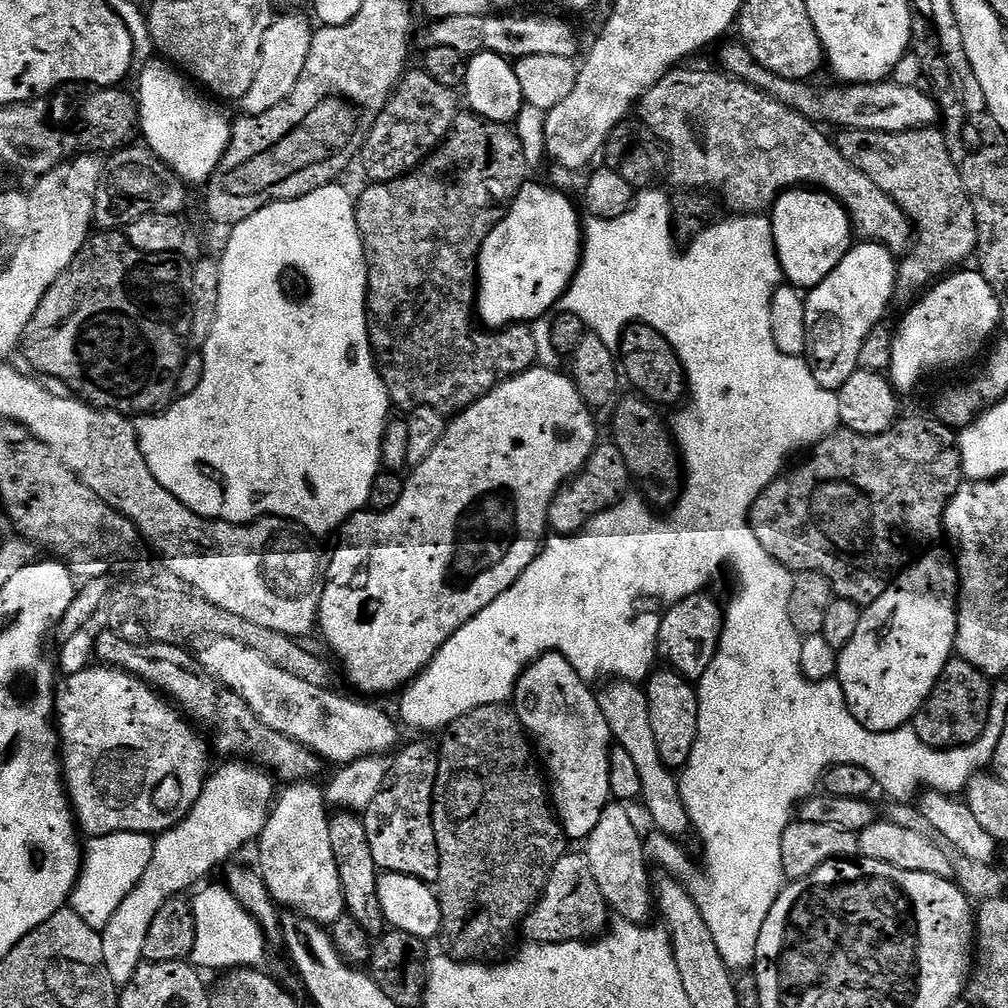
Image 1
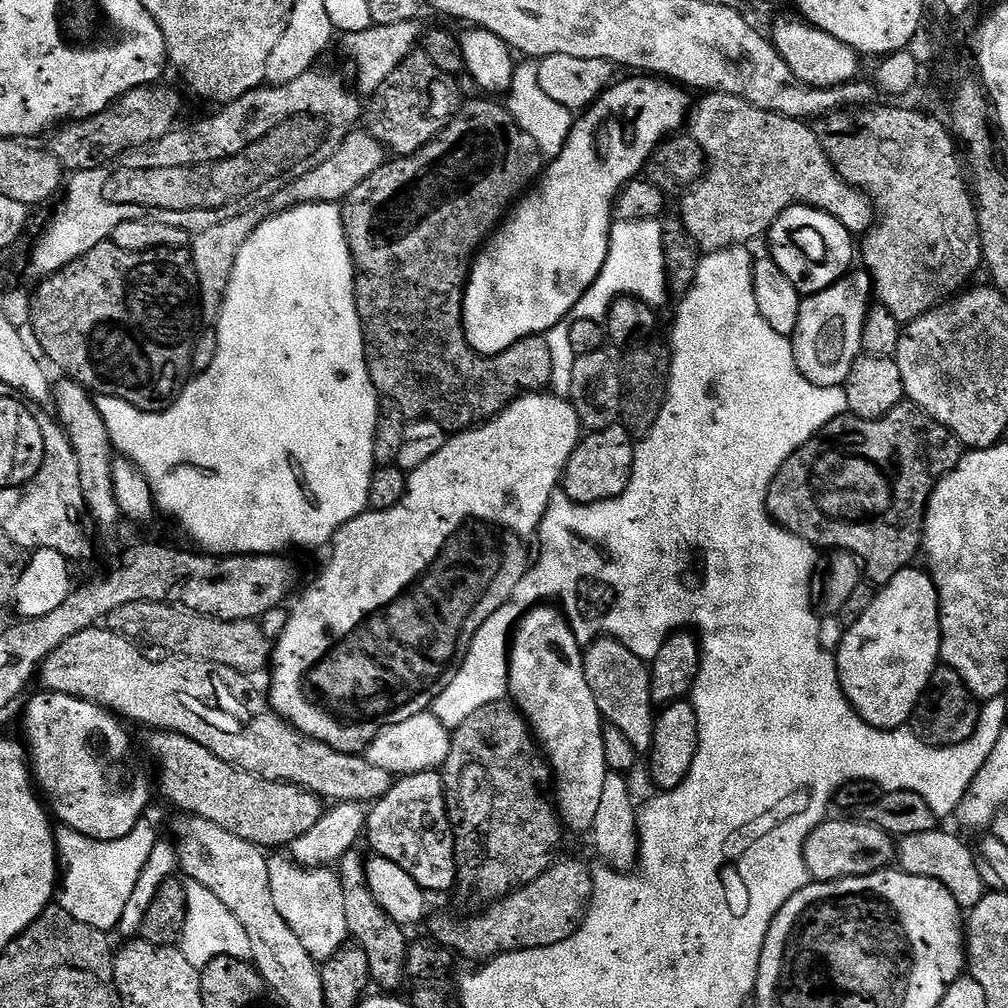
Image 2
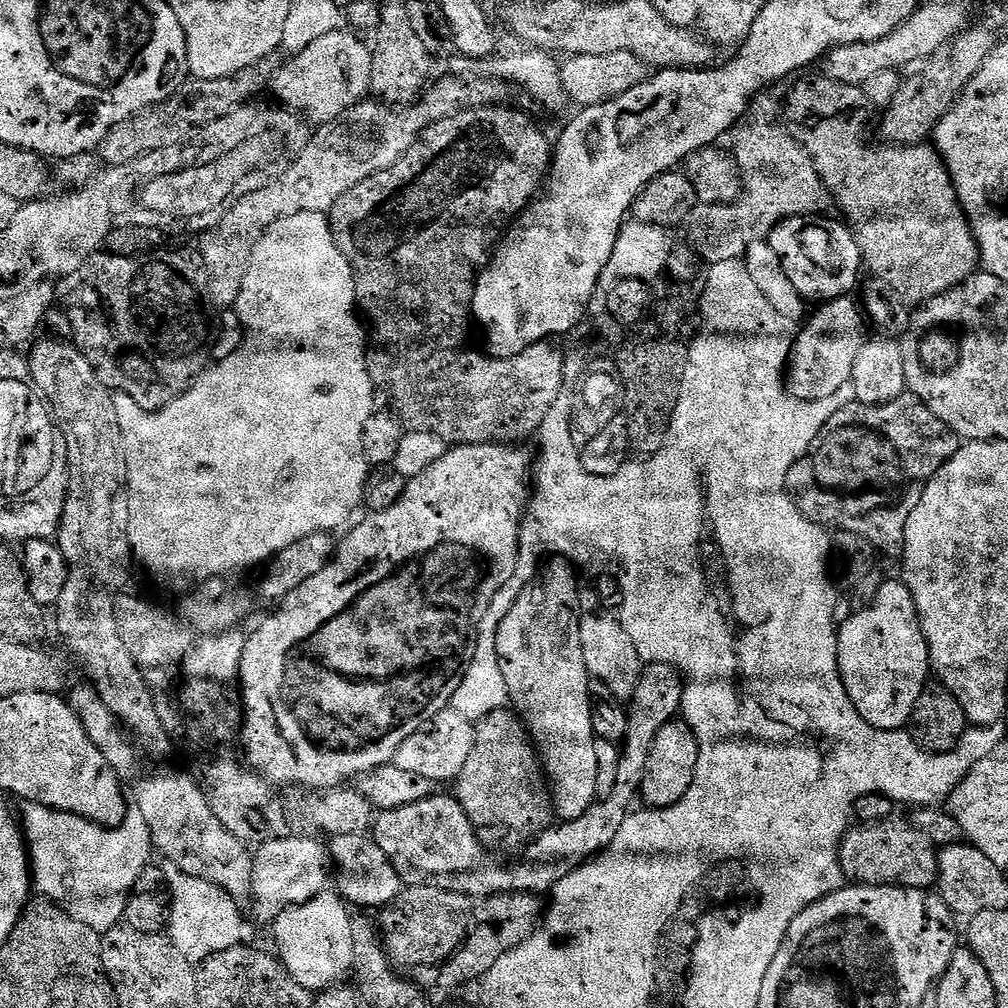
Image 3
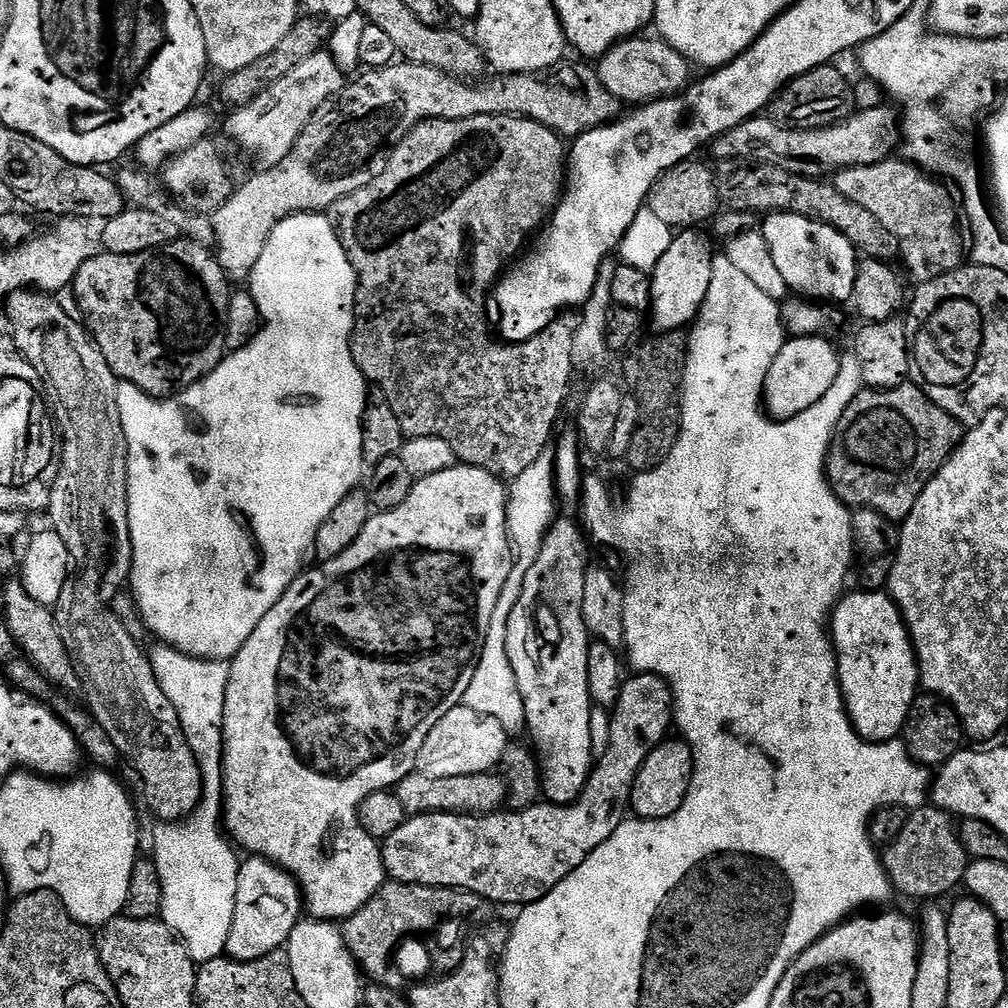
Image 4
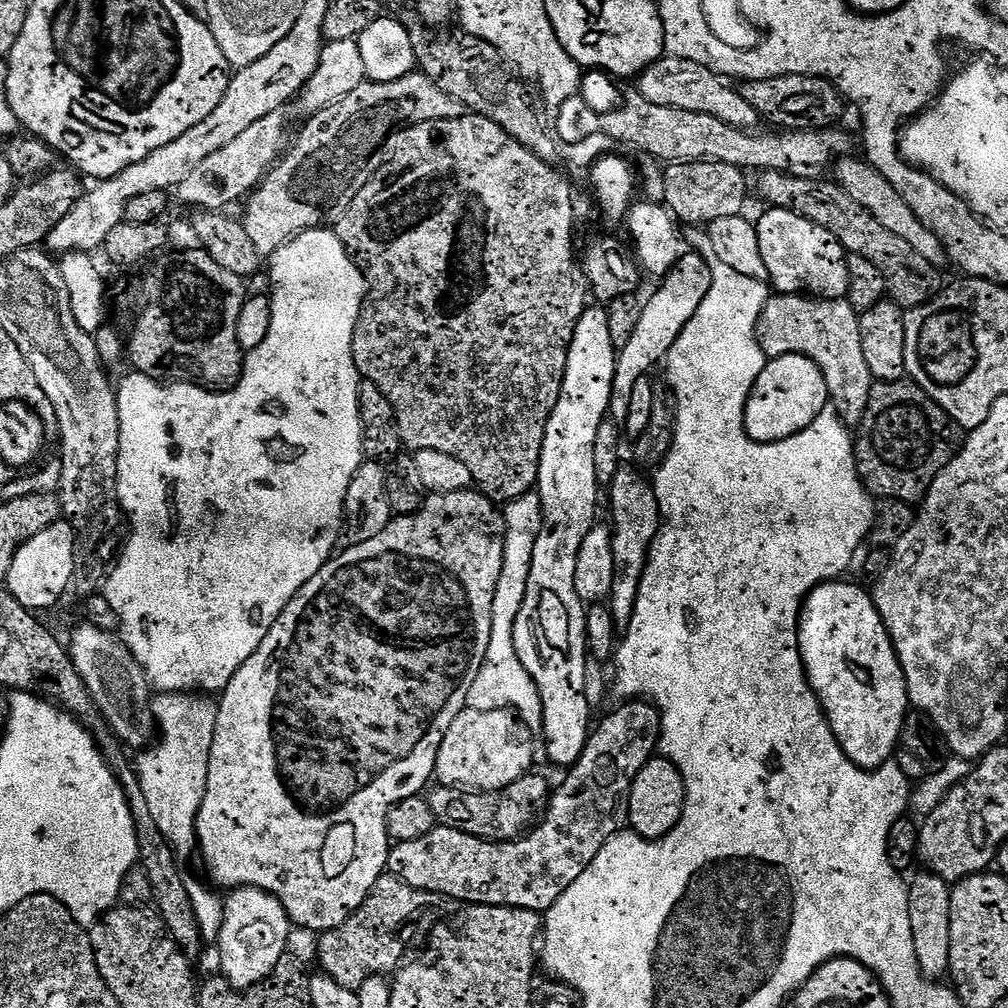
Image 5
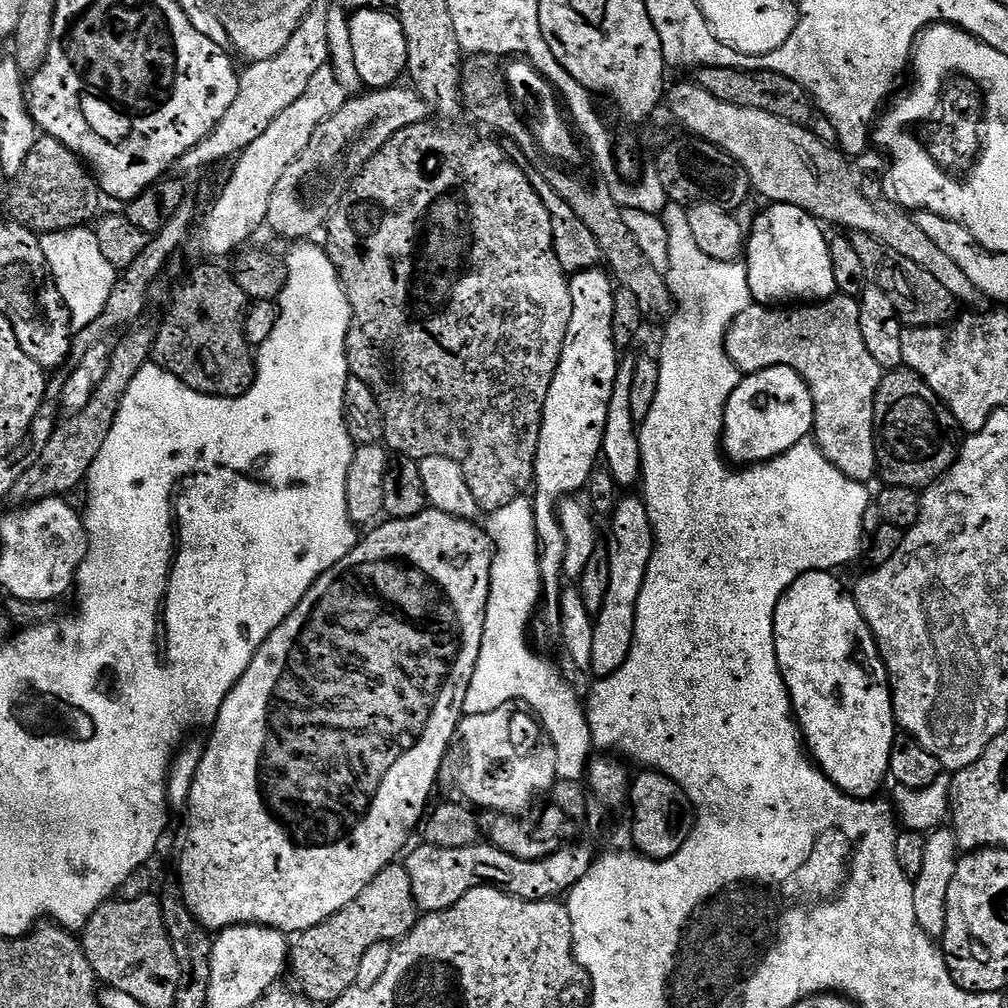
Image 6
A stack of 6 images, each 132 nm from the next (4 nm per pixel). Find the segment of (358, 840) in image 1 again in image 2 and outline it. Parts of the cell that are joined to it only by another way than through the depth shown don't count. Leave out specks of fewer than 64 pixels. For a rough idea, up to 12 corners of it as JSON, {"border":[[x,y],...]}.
{"border":[[342,854],[342,906],[371,983],[406,984],[409,937],[370,894],[366,860]]}

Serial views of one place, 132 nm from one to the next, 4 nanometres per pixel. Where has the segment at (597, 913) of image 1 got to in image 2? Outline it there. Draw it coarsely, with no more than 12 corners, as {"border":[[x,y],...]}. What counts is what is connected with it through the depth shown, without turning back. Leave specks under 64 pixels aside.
{"border":[[576,860],[489,903],[427,921],[457,957],[487,962],[566,942],[592,900]]}

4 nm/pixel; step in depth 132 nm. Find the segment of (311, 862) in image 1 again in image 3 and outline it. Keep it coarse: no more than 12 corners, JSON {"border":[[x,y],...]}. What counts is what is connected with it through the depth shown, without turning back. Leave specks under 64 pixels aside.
{"border":[[325,890],[271,925],[309,992],[351,973],[349,905]]}

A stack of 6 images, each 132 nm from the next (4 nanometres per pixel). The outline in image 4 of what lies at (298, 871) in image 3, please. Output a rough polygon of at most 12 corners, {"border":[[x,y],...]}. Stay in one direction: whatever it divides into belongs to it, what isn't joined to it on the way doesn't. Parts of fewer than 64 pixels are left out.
{"border":[[263,858],[238,870],[225,953],[283,949],[301,919],[294,877]]}

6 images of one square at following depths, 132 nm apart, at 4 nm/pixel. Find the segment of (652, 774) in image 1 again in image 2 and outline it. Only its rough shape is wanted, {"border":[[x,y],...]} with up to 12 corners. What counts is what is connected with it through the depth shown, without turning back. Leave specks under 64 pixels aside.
{"border":[[605,635],[583,649],[601,717],[651,753],[652,674]]}

